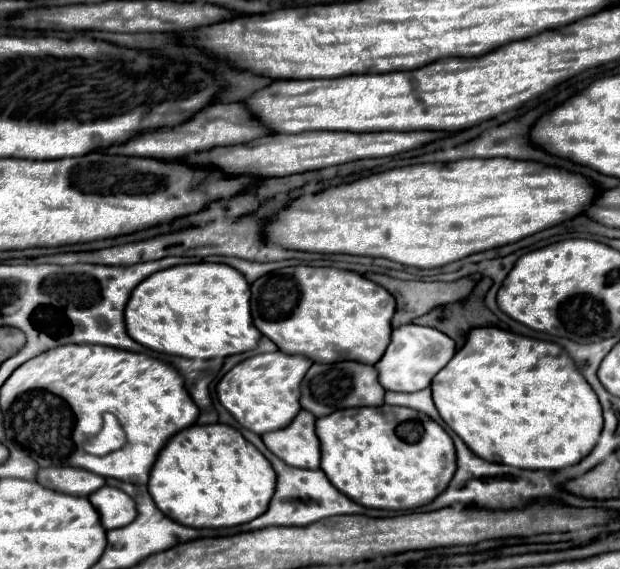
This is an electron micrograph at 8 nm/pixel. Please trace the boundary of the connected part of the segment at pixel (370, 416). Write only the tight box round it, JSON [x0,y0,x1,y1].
[317,407,457,511]

